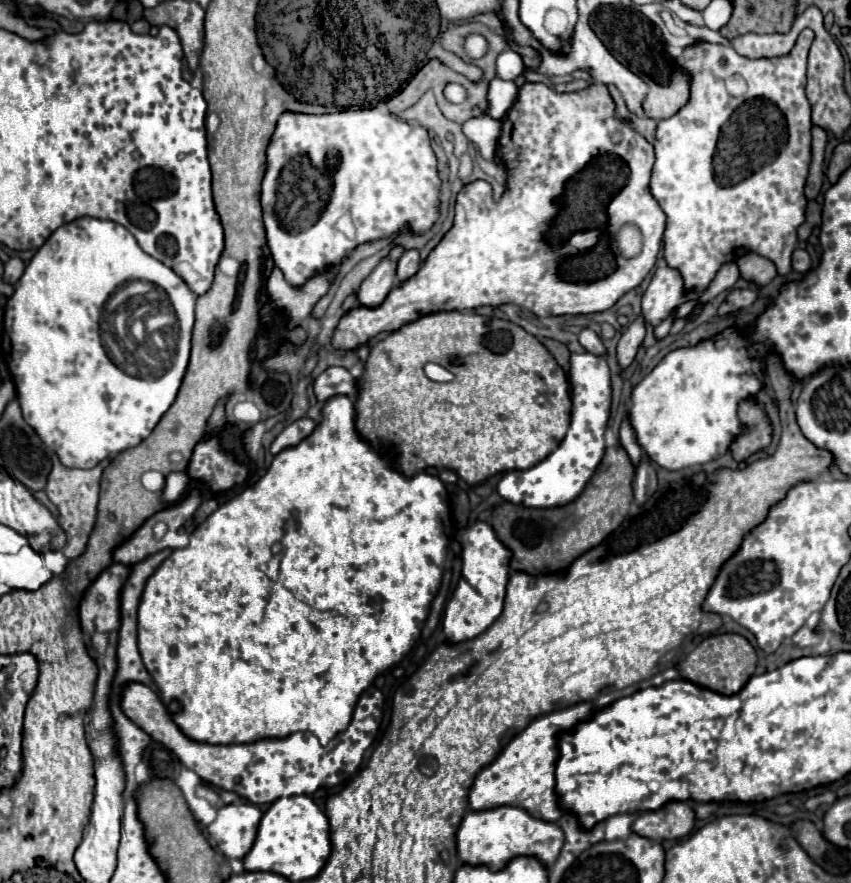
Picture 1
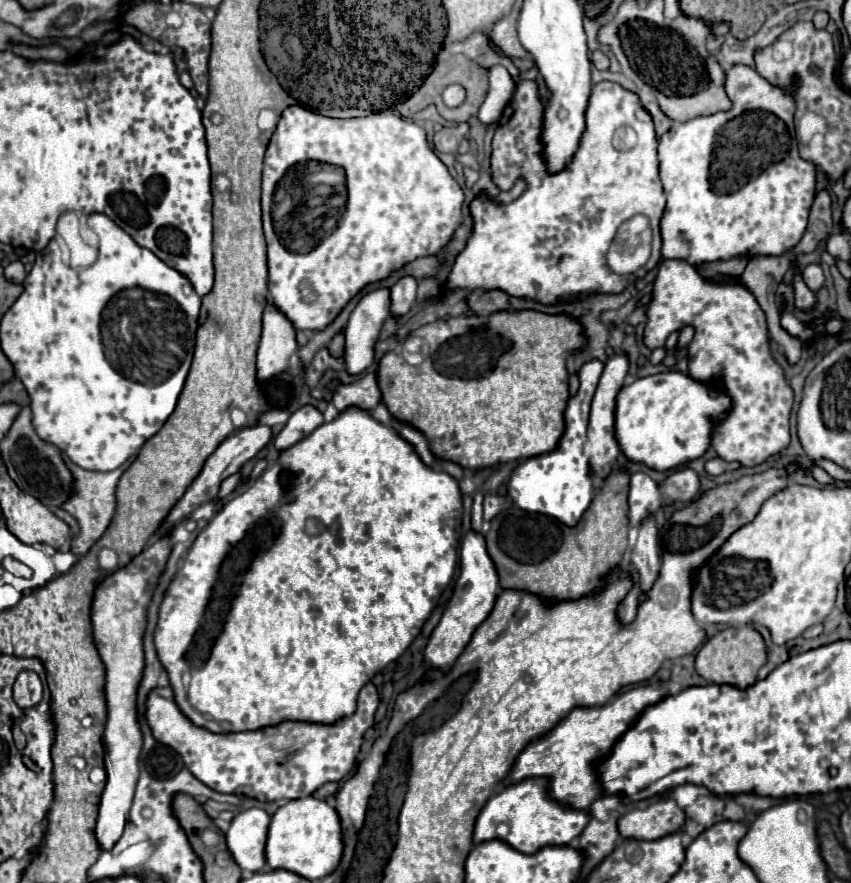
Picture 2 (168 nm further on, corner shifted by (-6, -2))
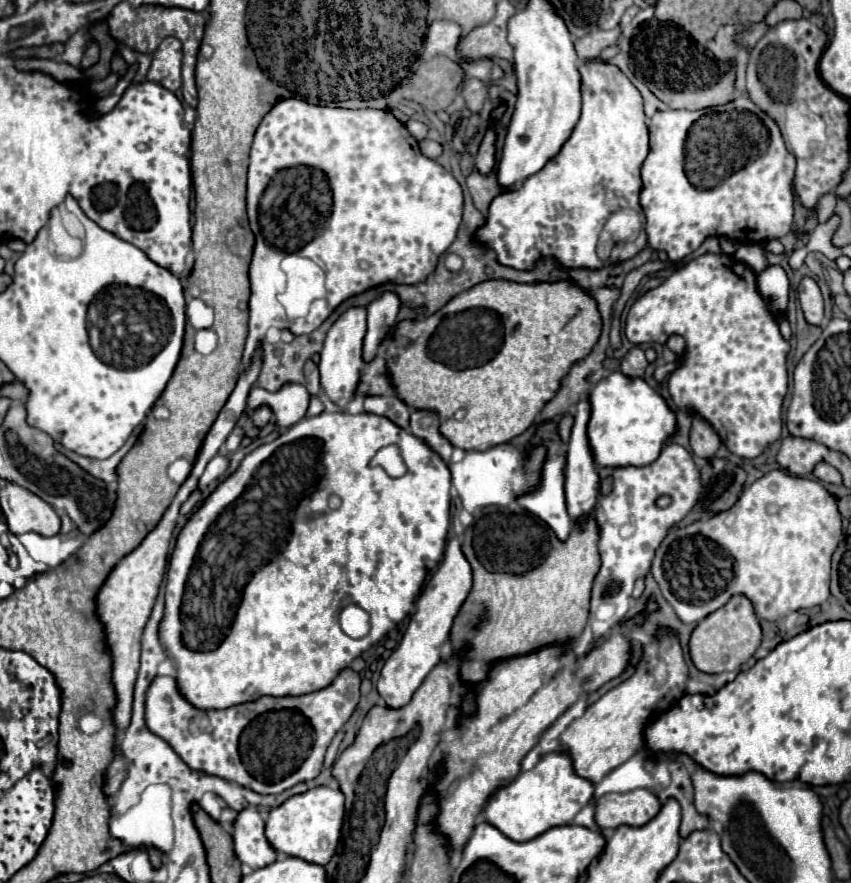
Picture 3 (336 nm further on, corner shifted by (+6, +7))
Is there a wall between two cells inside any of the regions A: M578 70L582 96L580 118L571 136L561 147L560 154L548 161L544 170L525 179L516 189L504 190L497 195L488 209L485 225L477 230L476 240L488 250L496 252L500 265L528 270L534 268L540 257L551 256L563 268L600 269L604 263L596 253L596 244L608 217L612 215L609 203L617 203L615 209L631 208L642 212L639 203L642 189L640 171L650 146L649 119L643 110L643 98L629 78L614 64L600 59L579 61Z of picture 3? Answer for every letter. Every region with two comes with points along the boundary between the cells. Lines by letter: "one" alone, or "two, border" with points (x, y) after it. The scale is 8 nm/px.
A: one

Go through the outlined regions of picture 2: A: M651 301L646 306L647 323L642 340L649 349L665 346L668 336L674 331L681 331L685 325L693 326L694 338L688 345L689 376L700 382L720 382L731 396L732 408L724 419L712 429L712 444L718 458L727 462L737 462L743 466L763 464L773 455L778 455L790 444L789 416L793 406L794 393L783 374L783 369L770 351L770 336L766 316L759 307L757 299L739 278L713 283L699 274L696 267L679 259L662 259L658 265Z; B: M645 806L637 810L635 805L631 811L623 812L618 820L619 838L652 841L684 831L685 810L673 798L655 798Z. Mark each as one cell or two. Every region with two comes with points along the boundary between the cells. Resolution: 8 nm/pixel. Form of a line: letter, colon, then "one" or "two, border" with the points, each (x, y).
A: one
B: one

